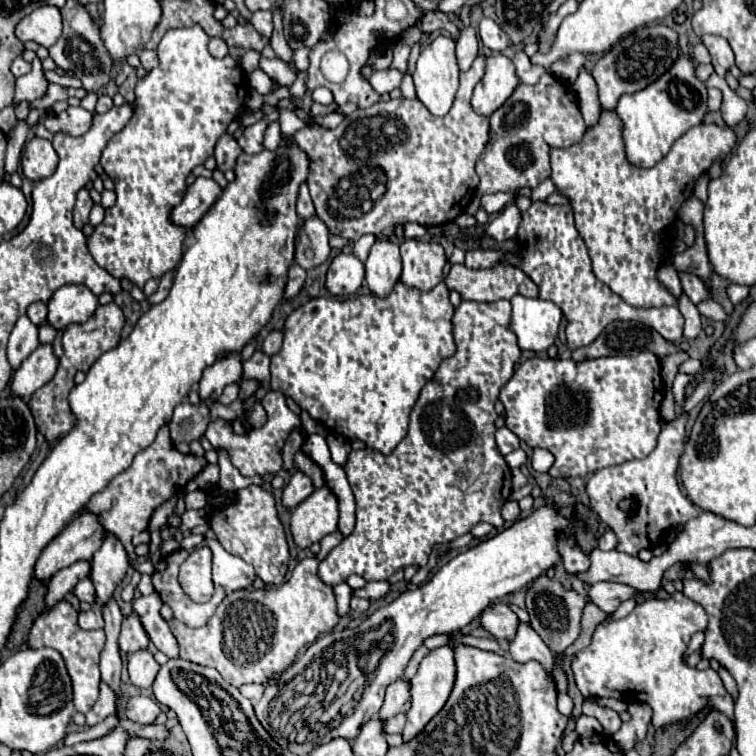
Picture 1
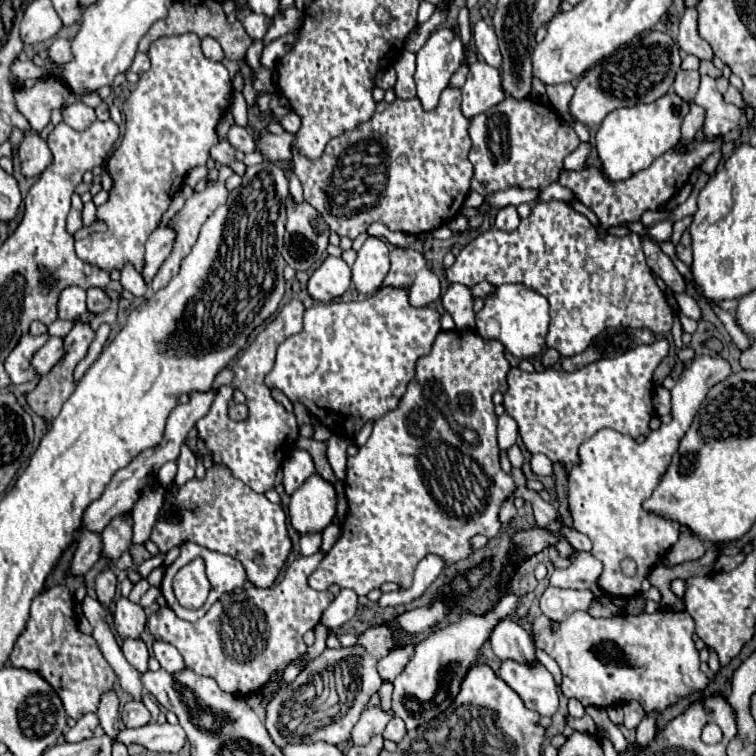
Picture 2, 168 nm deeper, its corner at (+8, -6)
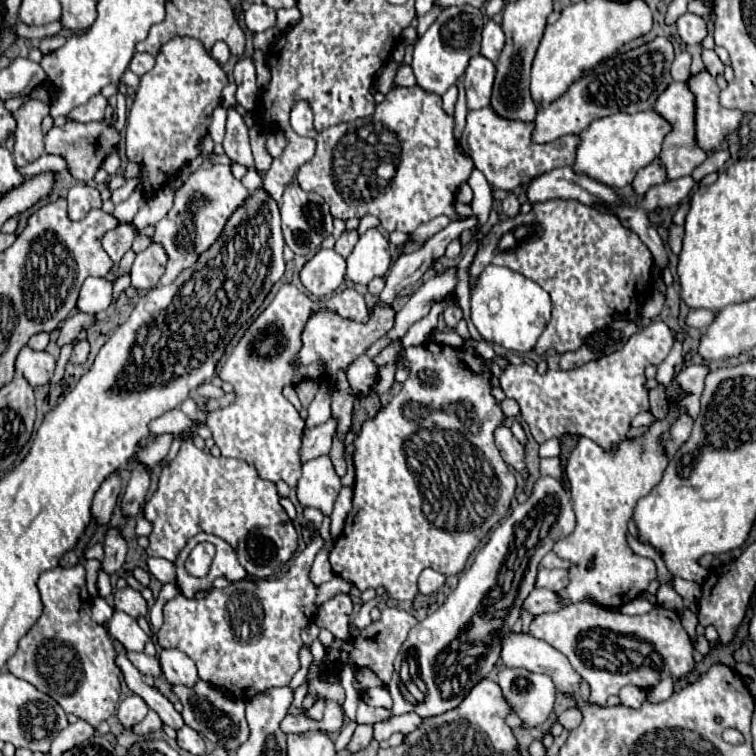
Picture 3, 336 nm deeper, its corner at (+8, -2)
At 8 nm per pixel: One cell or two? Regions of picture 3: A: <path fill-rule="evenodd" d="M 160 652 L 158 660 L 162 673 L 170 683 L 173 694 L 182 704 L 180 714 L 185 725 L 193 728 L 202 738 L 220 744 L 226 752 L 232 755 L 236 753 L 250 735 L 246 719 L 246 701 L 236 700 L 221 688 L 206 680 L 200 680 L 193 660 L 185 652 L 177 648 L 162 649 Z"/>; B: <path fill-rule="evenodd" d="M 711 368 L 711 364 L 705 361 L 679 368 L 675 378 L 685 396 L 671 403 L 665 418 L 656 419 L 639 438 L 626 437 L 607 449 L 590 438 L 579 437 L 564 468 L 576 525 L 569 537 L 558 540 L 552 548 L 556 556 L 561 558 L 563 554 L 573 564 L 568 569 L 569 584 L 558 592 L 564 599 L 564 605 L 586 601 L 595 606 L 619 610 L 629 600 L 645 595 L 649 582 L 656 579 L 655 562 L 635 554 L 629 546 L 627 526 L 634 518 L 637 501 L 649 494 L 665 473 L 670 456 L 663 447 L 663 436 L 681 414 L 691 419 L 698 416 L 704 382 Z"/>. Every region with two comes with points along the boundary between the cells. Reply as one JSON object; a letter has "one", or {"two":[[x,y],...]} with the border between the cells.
{"A":{"two":[[198,679],[191,685],[185,683],[170,684]]},"B":"one"}

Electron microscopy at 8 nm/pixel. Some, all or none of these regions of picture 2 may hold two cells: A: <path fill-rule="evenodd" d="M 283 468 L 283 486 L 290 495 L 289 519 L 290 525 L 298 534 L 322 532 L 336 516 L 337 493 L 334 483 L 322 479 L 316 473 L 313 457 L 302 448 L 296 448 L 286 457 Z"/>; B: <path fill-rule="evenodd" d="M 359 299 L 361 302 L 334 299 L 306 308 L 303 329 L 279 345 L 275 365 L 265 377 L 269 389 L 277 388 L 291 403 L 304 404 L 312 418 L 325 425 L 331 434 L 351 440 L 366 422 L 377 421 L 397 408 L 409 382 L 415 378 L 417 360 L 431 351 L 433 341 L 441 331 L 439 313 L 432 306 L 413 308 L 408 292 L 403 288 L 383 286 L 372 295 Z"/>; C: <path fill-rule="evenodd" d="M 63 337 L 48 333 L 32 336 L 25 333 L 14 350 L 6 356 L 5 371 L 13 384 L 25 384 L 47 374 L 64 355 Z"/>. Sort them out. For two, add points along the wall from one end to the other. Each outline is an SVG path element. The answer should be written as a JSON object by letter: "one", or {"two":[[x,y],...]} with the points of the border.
{"A":{"two":[[315,473],[313,472],[289,494]]},"B":"one","C":{"two":[[49,337],[31,358],[32,366],[39,375]]}}

